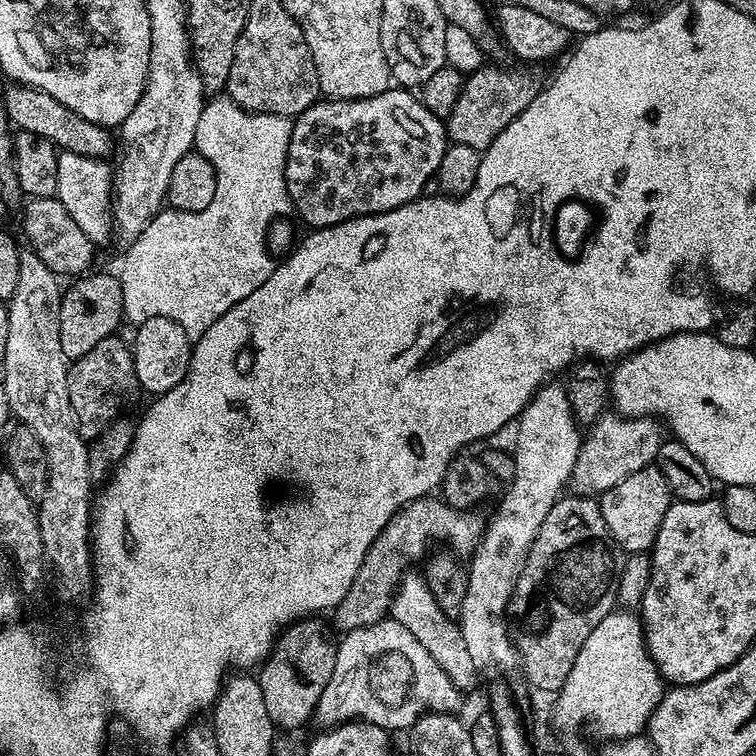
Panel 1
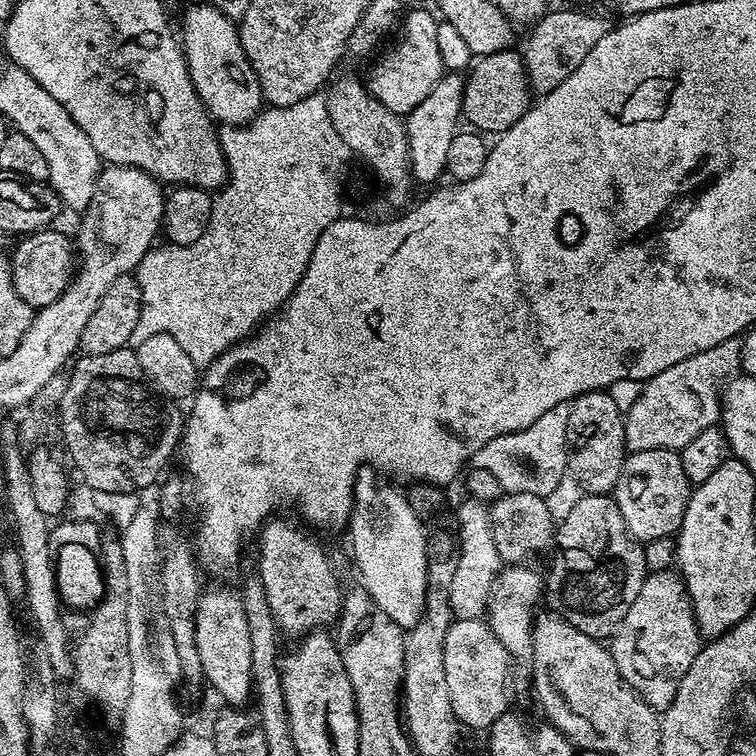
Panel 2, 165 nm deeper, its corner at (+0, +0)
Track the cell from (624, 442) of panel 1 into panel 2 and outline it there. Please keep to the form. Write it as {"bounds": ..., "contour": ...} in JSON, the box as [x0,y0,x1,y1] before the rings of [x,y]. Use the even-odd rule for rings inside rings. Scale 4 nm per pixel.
{"bounds":[624,339,741,453],"contour":[[[739,339],[727,340],[702,354],[674,362],[662,374],[643,381],[640,397],[627,405],[624,418],[624,446],[629,453],[642,450],[679,452],[702,430],[717,427],[722,407],[718,389],[741,371]]]}

